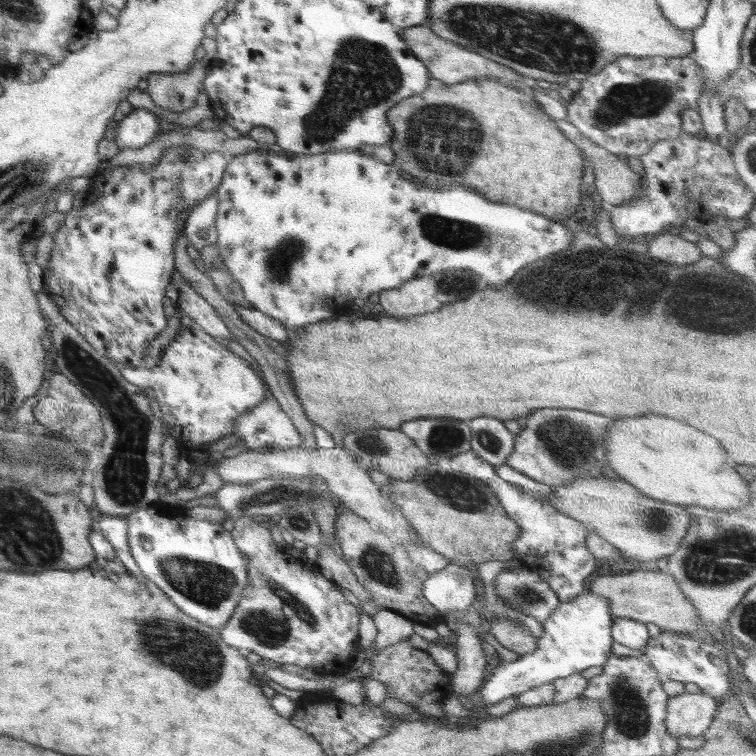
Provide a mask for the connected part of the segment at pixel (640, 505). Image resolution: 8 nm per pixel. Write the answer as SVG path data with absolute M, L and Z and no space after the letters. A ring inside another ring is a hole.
M584 478L552 489L554 494L548 498L548 503L580 521L631 560L646 560L653 564L659 558L676 552L692 522L685 505L650 498L622 479Z

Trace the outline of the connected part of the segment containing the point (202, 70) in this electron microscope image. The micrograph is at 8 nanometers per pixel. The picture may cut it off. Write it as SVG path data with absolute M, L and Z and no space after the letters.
M195 60L184 73L150 73L145 90L156 105L172 111L184 112L195 106L195 98L203 91L203 81L211 70L211 60Z

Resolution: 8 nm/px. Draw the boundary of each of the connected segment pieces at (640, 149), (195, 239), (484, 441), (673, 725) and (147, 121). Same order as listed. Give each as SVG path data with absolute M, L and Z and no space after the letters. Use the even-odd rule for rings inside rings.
M621 57L604 66L598 74L581 81L581 88L573 94L573 100L566 105L567 120L592 142L619 156L642 156L656 142L664 138L678 138L683 134L682 112L692 108L698 112L698 98L704 92L704 77L701 67L691 58L665 57Z
M218 187L207 198L196 204L186 218L184 232L190 244L200 251L216 245L216 216L218 214Z
M481 416L470 420L469 426L471 450L489 464L494 466L506 465L508 458L514 453L514 440L516 437L504 427L503 422L492 416Z
M685 692L667 700L665 725L674 738L704 734L717 712L717 700L706 693Z
M136 109L118 122L115 146L119 150L124 148L142 148L150 144L158 134L161 134L156 115L146 109Z

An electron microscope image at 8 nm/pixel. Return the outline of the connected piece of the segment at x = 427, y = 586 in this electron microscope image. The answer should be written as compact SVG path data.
M452 562L428 575L422 585L422 596L444 615L450 610L468 610L476 592L469 570Z

